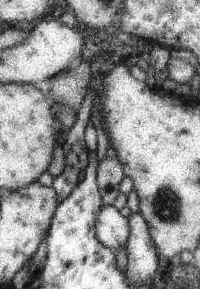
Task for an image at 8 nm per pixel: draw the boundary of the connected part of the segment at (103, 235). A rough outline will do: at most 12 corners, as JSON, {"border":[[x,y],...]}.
{"border":[[103,205],[95,236],[114,253],[125,250],[127,218],[113,205]]}

